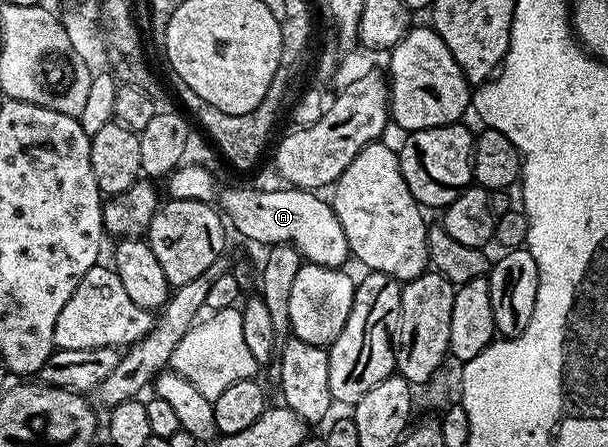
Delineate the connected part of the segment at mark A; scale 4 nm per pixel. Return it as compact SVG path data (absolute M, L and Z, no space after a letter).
M228 187L220 195L219 210L223 218L244 239L253 239L256 243L271 245L274 243L291 243L298 249L301 260L310 262L320 269L333 269L340 267L344 262L349 262L350 252L346 233L342 233L342 225L334 213L331 202L327 198L319 199L316 191L303 189L283 189L284 191L259 191L256 187Z

